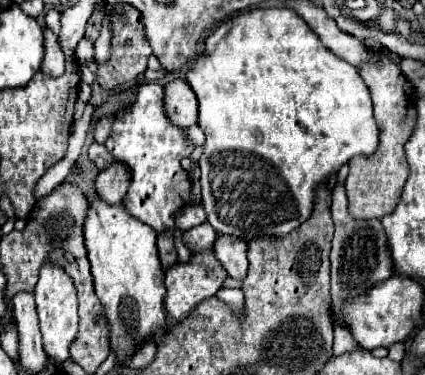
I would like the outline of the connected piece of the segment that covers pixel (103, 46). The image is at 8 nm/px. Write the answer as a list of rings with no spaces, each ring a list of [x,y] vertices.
[[[108,22],[108,26],[102,26],[102,32],[100,32],[98,40],[94,42],[94,48],[96,48],[96,62],[98,64],[106,62],[108,52],[110,52],[110,22]]]

